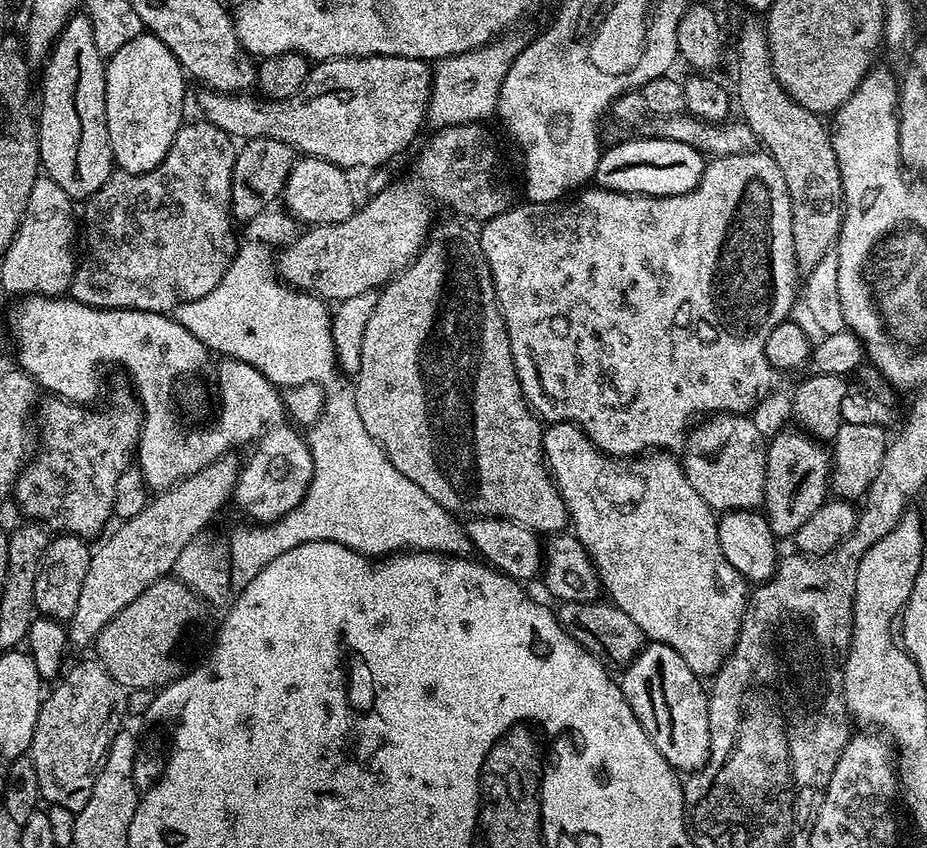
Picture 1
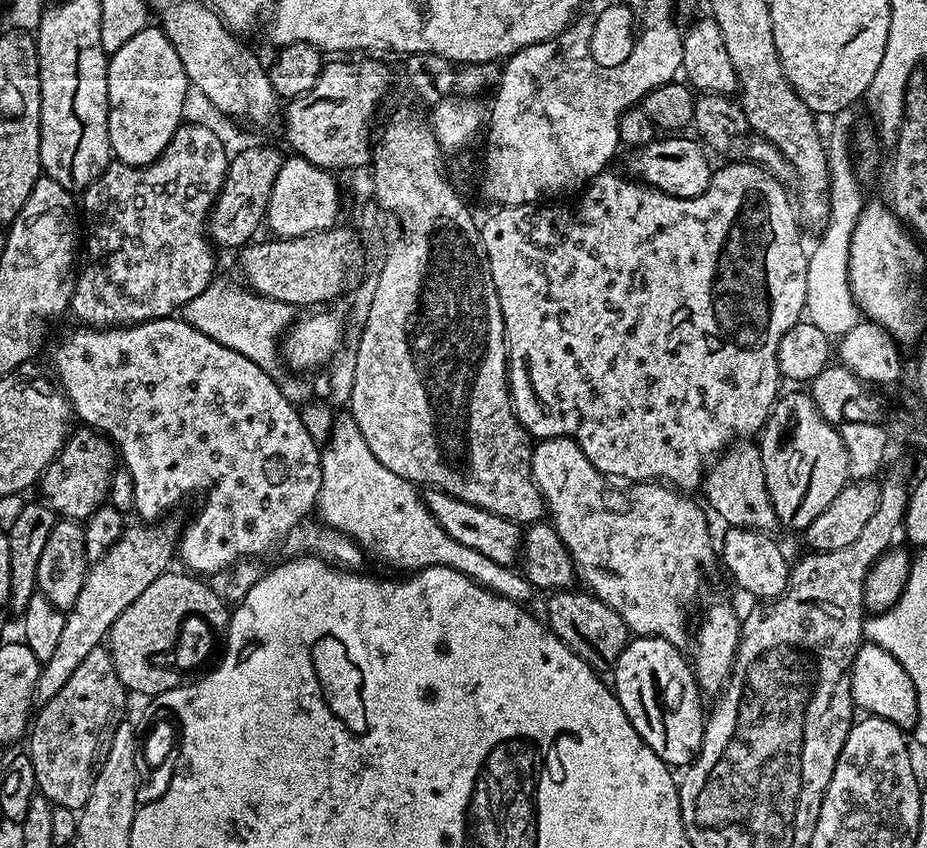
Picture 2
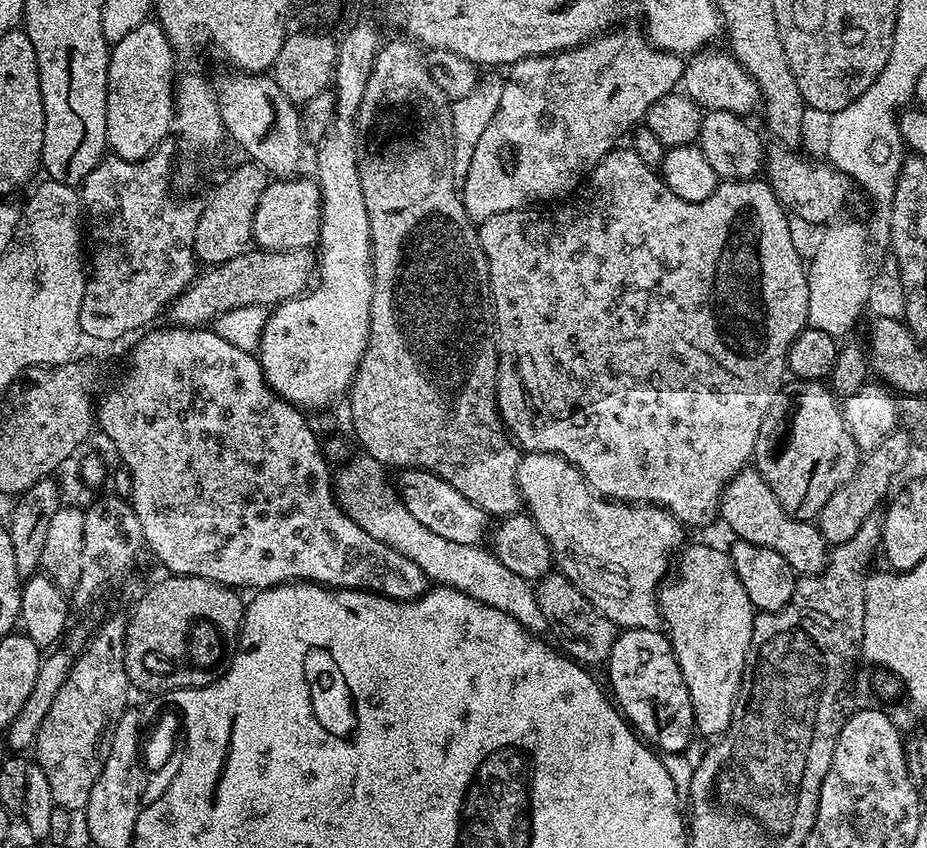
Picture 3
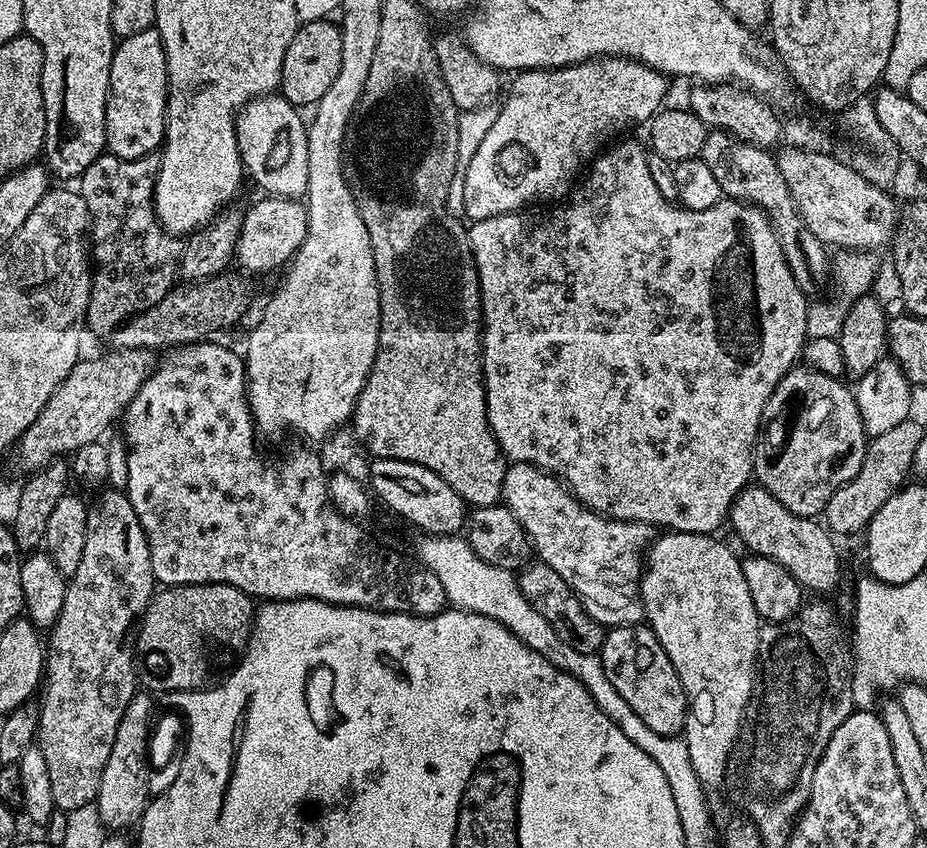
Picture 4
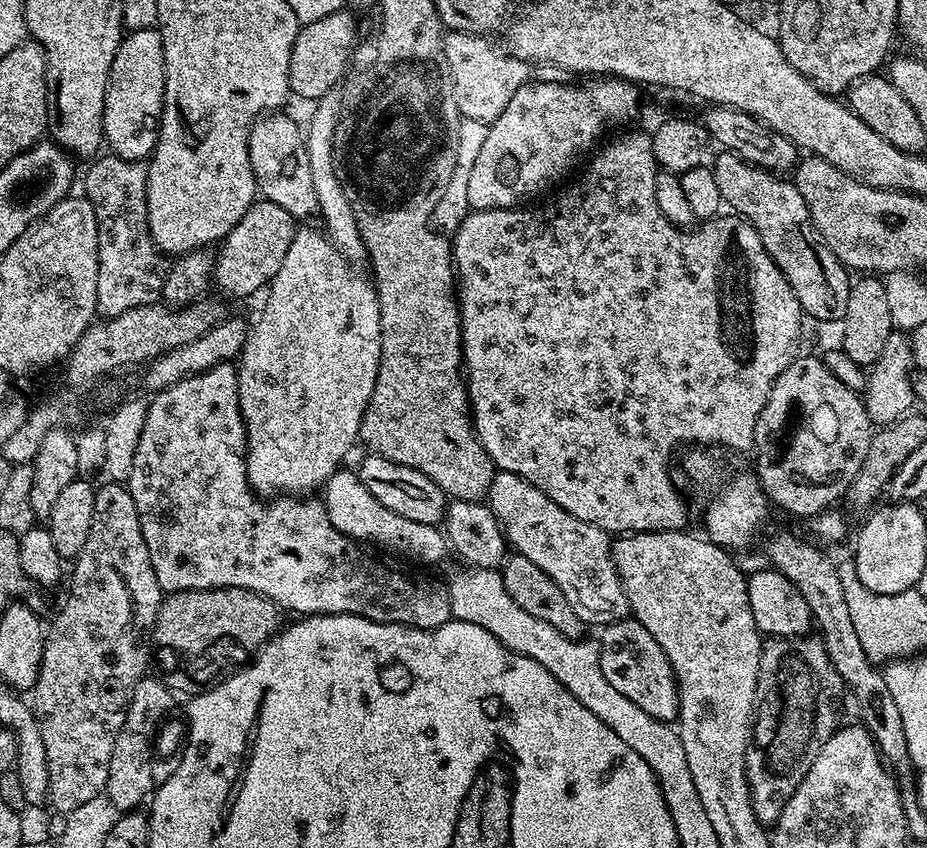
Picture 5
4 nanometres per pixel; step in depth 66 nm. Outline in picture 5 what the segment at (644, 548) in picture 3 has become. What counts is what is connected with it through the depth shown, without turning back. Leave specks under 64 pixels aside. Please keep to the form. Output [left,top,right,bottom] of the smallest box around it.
[486,471,629,625]

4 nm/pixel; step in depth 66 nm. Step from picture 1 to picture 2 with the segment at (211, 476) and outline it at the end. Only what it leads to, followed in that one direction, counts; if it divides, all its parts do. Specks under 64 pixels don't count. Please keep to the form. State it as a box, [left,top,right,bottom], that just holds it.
[34,522,178,706]

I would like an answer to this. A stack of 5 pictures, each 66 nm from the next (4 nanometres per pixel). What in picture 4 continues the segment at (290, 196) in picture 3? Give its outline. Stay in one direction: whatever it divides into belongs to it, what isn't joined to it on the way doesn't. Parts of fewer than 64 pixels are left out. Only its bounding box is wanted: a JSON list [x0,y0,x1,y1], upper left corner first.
[235,195,308,273]

